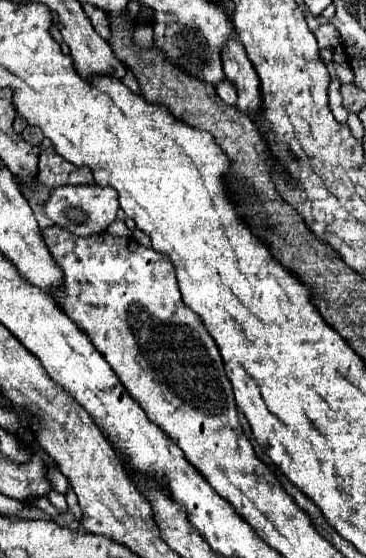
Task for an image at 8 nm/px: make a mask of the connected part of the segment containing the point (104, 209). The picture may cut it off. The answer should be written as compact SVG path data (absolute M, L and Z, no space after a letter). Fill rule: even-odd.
M65 185L53 189L45 213L53 223L59 227L71 231L79 237L89 237L95 233L103 233L117 217L119 203L117 203L117 191L113 187L99 187L99 185Z

